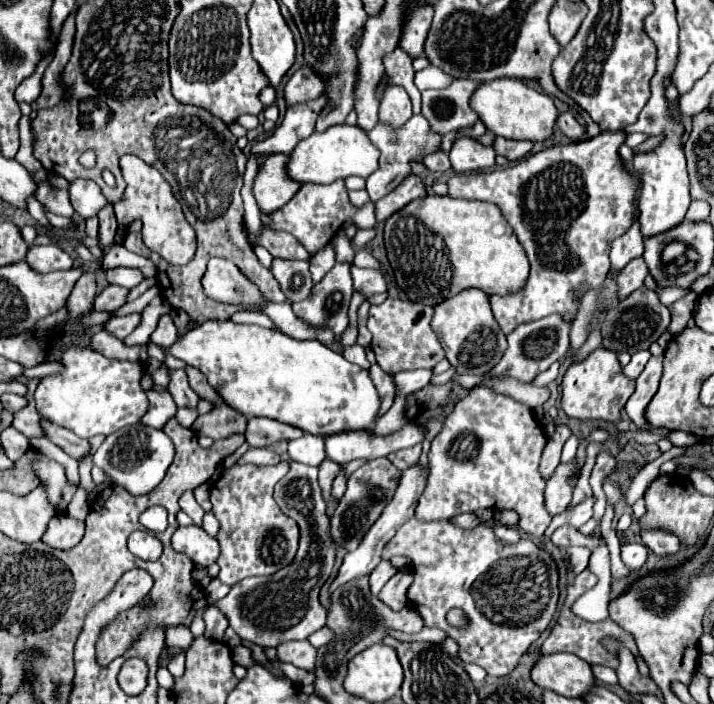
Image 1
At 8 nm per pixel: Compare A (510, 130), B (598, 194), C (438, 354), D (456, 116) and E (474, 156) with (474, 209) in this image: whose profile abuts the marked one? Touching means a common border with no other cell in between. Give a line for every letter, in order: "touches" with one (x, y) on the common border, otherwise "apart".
A: apart
B: touches (514, 233)
C: touches (418, 302)
D: apart
E: apart

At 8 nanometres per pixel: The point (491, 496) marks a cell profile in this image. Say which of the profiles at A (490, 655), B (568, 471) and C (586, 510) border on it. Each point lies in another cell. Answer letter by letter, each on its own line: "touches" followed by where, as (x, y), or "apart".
A: touches (431, 520)
B: touches (544, 500)
C: touches (547, 527)

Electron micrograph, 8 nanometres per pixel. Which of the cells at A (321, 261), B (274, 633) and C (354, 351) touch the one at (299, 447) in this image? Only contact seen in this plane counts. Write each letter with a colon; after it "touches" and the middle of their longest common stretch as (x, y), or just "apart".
A: apart
B: touches (304, 463)
C: apart

